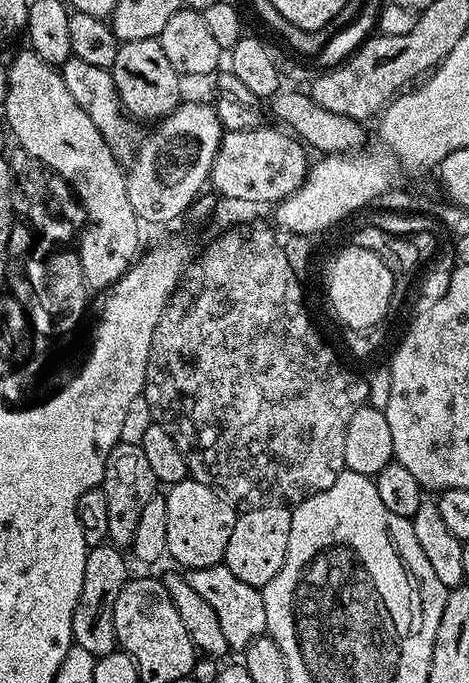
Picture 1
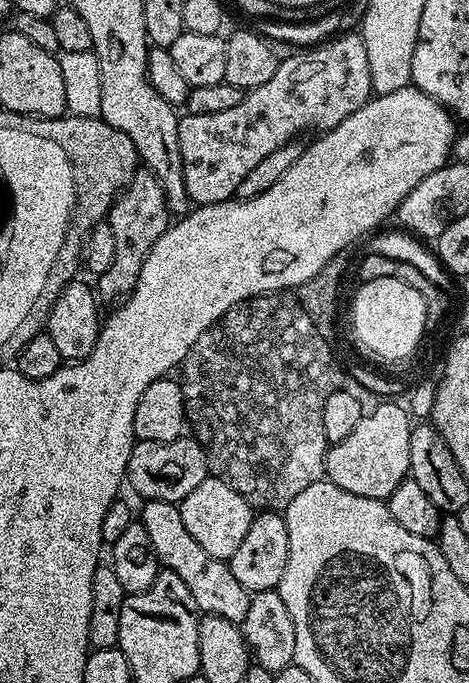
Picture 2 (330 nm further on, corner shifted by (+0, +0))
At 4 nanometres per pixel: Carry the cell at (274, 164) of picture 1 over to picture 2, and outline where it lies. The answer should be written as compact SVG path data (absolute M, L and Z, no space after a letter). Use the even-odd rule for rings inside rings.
M359 34L352 36L337 35L335 38L329 39L327 42L321 43L319 46L313 47L311 50L300 50L297 56L288 56L277 63L270 82L262 82L262 86L247 89L242 98L242 102L238 102L238 106L234 106L231 110L221 110L219 114L194 114L193 116L184 114L178 119L178 146L182 150L182 174L186 178L186 194L189 201L193 205L213 204L214 202L222 202L223 200L233 199L238 190L238 186L242 186L242 178L246 178L246 174L250 174L250 170L254 170L254 166L258 166L258 162L262 162L262 158L274 154L274 150L278 150L282 146L293 143L297 139L303 128L320 128L316 130L327 130L333 124L342 122L342 118L346 118L350 114L354 114L354 110L358 110L373 95L370 86L370 61L366 58L366 46L362 42Z

